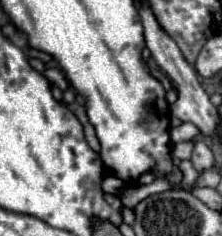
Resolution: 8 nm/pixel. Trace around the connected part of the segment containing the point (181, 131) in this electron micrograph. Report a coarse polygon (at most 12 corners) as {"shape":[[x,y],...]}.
{"shape":[[194,123],[170,131],[170,145],[192,141],[200,135]]}

